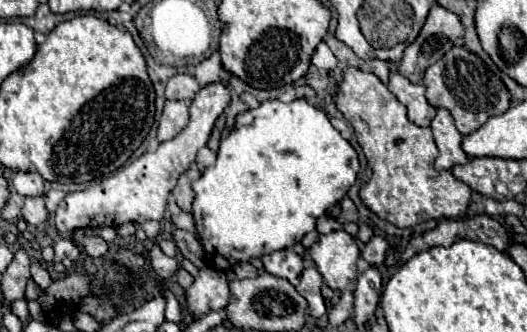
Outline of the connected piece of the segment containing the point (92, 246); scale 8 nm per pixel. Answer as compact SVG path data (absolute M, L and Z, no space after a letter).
M75 230L75 236L73 236L83 248L85 248L85 252L89 254L89 256L93 256L93 258L97 258L97 256L103 256L107 250L109 250L109 244L103 240L103 238L99 238L99 236L81 236L81 232L79 230Z

